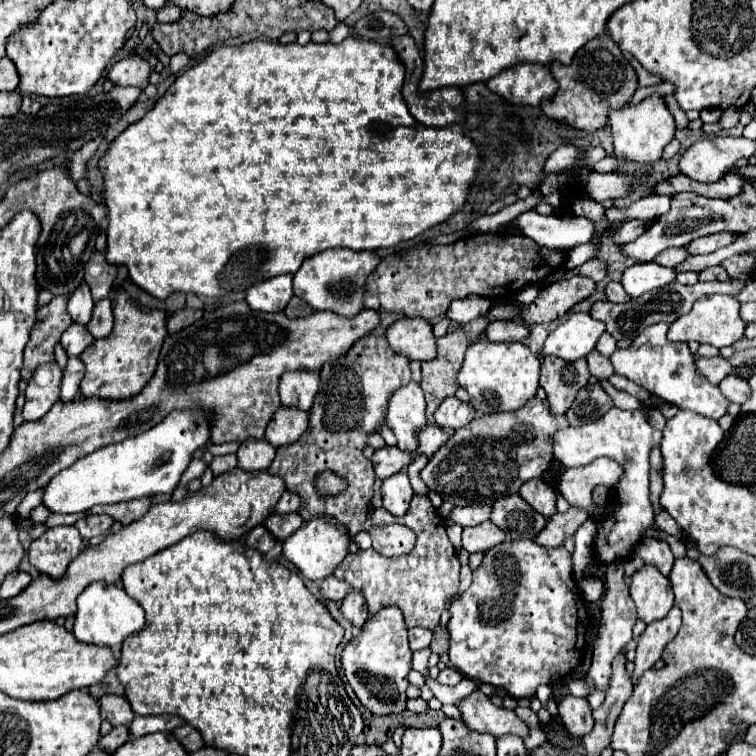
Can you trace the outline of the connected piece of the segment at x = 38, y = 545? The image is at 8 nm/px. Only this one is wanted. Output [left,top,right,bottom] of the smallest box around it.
[28,526,82,580]

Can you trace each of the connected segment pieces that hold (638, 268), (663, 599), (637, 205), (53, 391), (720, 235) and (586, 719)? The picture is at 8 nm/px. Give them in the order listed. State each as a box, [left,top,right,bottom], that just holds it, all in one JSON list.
[[622,262,676,298],[630,566,674,624],[606,194,670,224],[22,364,62,420],[684,232,736,254],[558,698,592,738]]

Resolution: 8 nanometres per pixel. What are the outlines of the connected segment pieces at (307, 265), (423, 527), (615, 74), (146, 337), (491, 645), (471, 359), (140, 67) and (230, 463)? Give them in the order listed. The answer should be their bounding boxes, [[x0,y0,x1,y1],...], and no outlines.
[[294,248,380,316],[334,494,460,630],[542,34,638,132],[80,288,166,400],[448,540,588,698],[458,340,540,414],[108,58,150,88],[210,454,236,476]]

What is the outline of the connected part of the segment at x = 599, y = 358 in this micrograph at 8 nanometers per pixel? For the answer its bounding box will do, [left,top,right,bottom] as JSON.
[588,350,614,380]

